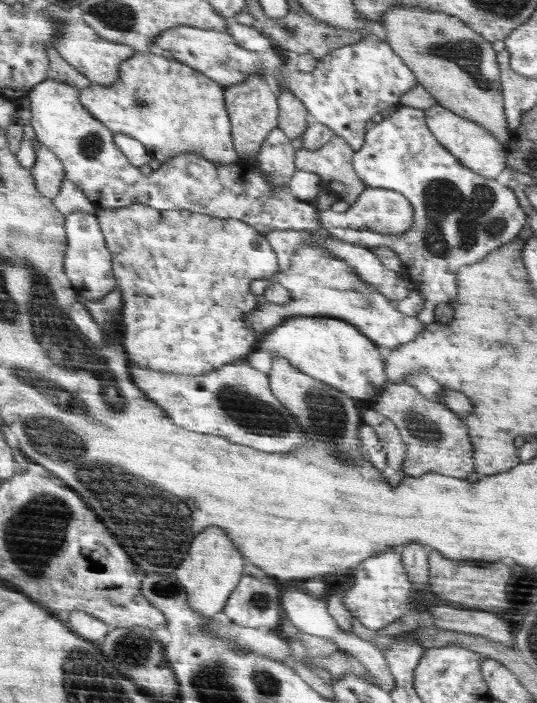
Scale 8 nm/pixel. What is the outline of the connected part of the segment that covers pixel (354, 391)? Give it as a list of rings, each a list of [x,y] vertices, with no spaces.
[[[291,316],[258,338],[256,350],[278,354],[272,358],[287,358],[295,369],[333,386],[350,398],[370,400],[386,388],[384,358],[378,348],[372,344],[372,339],[358,332],[353,323],[342,319]]]

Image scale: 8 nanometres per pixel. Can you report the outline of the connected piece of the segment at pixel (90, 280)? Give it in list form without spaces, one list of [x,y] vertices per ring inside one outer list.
[[[76,212],[68,216],[70,247],[66,257],[66,271],[79,294],[89,301],[108,297],[119,286],[114,272],[113,251],[107,243],[101,219],[90,212]]]

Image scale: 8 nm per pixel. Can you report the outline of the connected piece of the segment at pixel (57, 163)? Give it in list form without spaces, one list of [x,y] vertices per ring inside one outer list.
[[[40,143],[37,146],[38,162],[30,171],[36,178],[36,188],[41,194],[58,200],[61,196],[63,182],[68,174],[60,155],[50,150],[49,146]]]

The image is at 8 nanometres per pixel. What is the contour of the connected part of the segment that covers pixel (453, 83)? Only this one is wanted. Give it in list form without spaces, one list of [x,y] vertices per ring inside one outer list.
[[[391,6],[380,23],[388,32],[385,42],[401,55],[416,75],[417,84],[425,87],[437,99],[437,104],[488,127],[506,147],[509,146],[512,135],[505,118],[501,70],[488,40],[454,15],[417,6]]]

